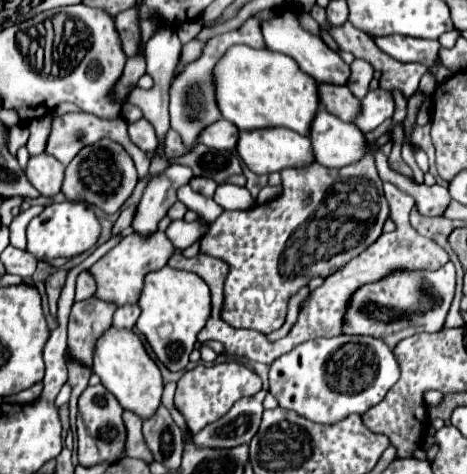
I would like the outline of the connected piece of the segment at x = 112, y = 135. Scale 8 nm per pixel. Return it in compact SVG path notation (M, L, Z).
M52 111L52 113L50 113L50 119L52 119L52 131L50 131L50 137L48 137L48 143L46 143L46 153L52 155L52 157L56 157L62 165L68 165L68 163L76 157L76 153L78 153L82 147L92 145L92 143L96 143L96 141L100 141L100 139L112 139L112 141L120 143L120 145L130 153L130 157L132 157L134 163L136 163L138 175L140 175L140 177L148 175L150 161L148 161L148 157L144 155L144 151L140 151L140 149L130 141L128 131L126 131L126 121L124 121L122 117L118 117L118 119L100 119L100 117L96 117L96 115L92 115L92 113L86 113L86 111L66 113L66 115L58 117L56 111Z

